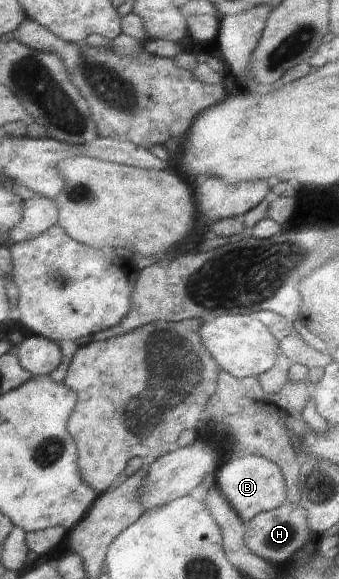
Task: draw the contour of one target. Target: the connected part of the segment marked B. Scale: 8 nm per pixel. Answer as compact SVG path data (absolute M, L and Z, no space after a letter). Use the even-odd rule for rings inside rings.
M246 455L226 458L210 477L221 491L228 504L238 514L243 523L249 522L255 515L264 510L271 510L287 499L287 483L276 467L276 463L258 455Z

